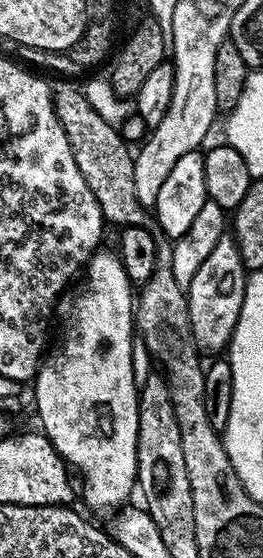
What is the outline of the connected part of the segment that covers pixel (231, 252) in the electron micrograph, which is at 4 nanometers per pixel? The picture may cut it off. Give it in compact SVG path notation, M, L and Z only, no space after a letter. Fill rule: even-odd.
M233 235L222 236L212 249L212 254L208 254L206 261L201 264L200 270L196 270L196 278L192 278L192 282L185 289L188 318L192 326L194 345L198 347L199 353L222 354L229 349L236 322L240 318L240 306L244 306L247 275L246 263L242 260Z

